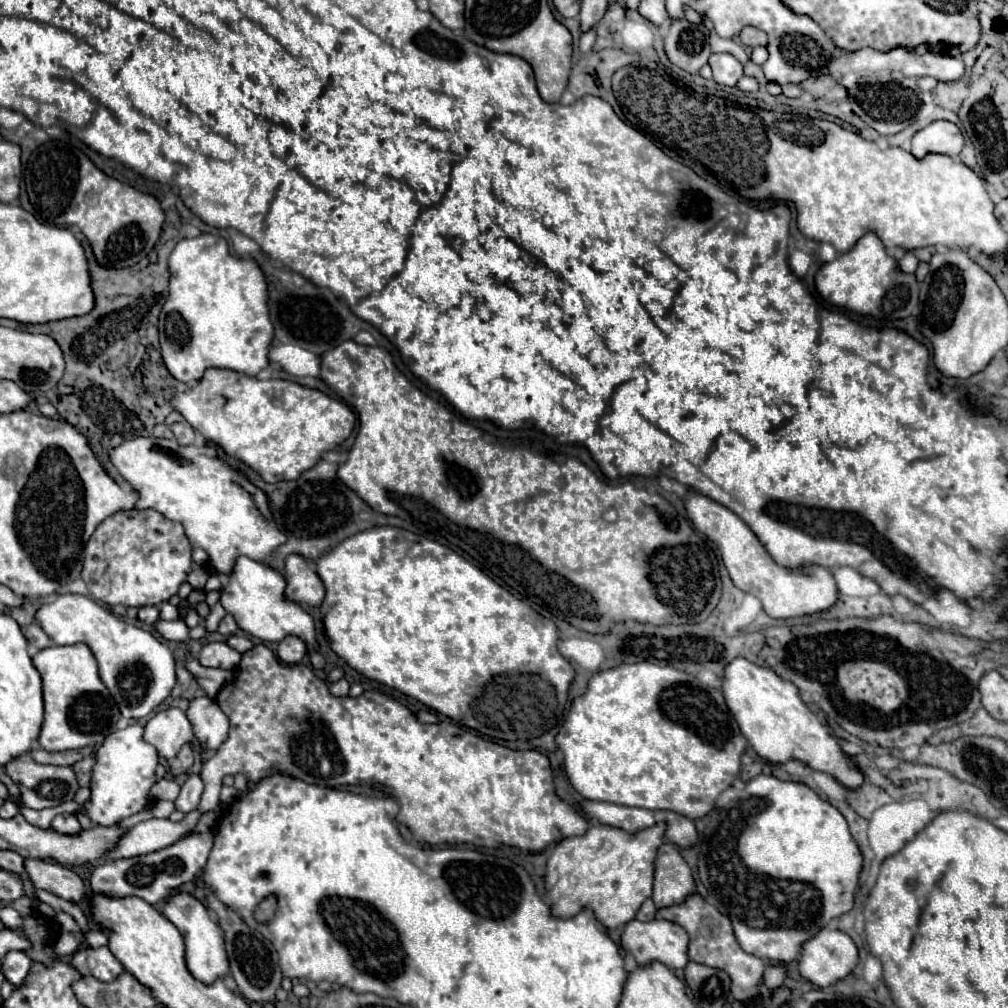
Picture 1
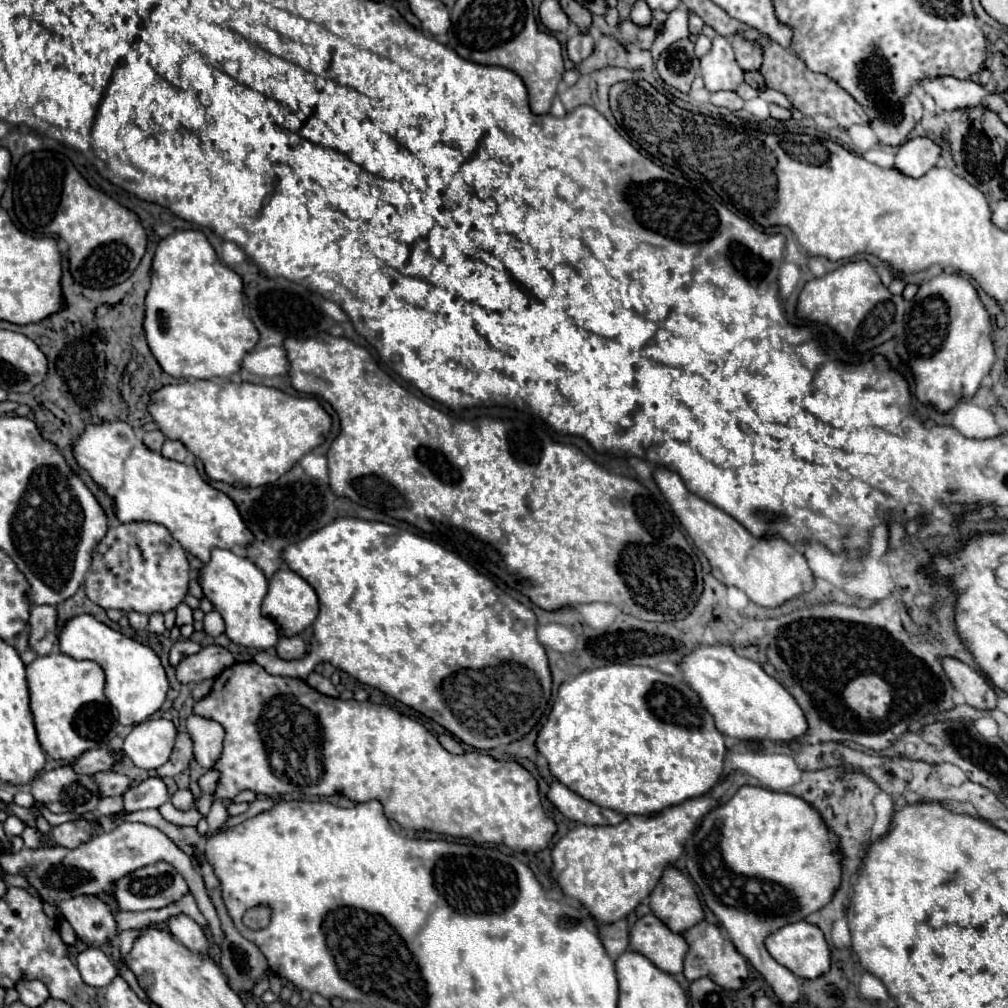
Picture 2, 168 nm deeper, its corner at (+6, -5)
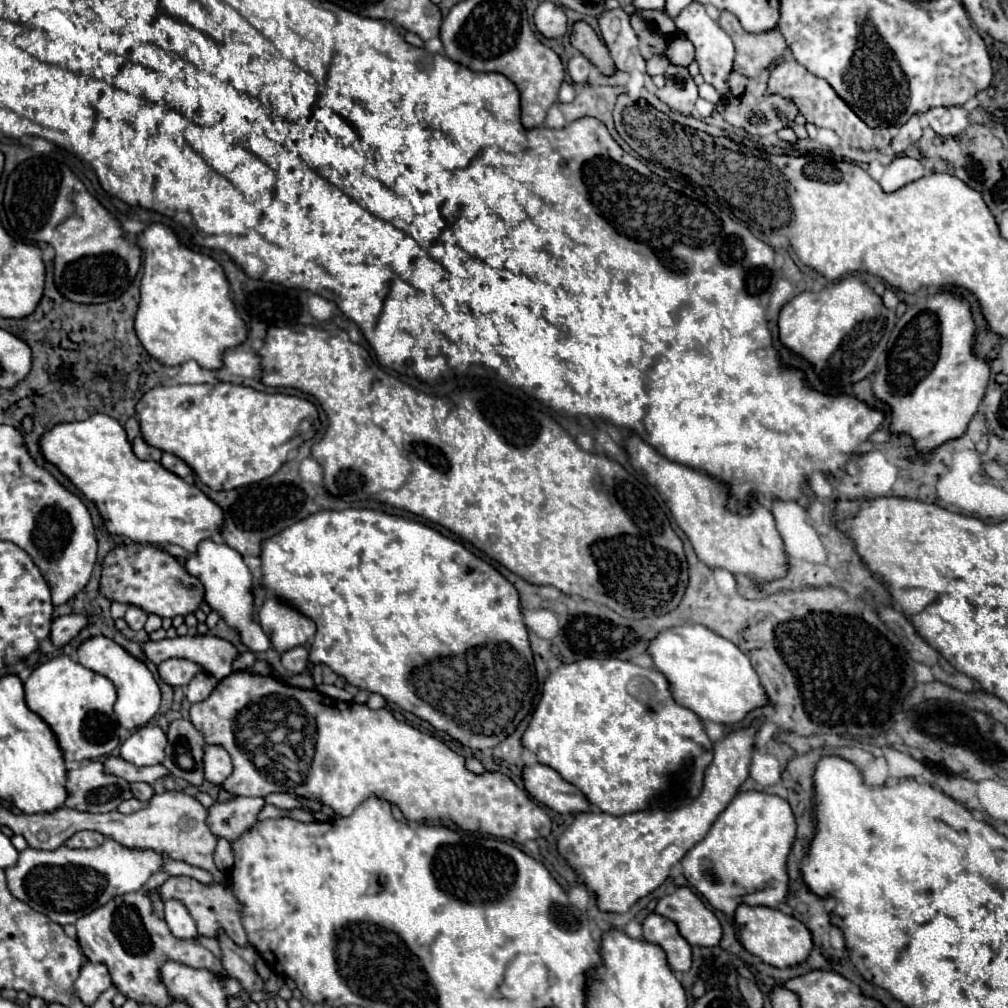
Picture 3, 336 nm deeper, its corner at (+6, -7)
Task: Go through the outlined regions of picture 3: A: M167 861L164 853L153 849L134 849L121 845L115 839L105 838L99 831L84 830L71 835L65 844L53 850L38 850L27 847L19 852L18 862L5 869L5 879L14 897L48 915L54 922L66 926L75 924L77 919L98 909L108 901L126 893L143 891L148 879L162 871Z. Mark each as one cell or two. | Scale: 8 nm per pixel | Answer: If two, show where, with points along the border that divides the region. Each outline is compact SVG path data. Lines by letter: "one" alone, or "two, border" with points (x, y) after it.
A: two, border (104, 837), (100, 844), (91, 848), (72, 848), (64, 844)

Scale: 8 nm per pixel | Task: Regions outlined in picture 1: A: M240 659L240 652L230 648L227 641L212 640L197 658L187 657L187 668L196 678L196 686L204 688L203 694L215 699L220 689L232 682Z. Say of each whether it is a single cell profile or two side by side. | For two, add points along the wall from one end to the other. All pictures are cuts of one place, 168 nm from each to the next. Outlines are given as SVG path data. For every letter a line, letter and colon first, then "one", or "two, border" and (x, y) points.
A: two, border (197, 658), (204, 666), (233, 670)

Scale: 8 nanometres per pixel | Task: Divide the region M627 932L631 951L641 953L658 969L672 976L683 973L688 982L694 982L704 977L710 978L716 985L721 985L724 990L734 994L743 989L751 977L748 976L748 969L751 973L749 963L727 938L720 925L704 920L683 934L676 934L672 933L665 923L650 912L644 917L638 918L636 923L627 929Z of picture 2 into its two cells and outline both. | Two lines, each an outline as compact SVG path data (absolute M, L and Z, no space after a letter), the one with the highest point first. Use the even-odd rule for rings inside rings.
M651 912L638 918L629 934L629 948L672 976L683 973L684 958L689 953L683 934L672 933L665 923Z
M704 920L685 931L683 937L689 948L689 953L684 958L683 967L683 974L688 982L706 977L714 981L716 985L721 985L724 990L731 994L743 989L743 986L751 977L748 976L748 969L751 973L751 967L743 955L734 947L732 941L727 938L720 925L708 923Z

